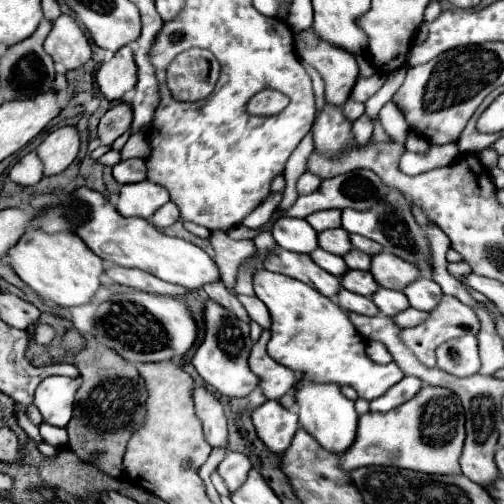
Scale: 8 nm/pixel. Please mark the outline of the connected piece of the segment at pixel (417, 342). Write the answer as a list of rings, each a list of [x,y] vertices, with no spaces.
[[[443,296],[441,298],[441,304],[431,312],[429,320],[425,320],[425,324],[419,324],[419,326],[413,326],[413,328],[405,328],[401,332],[401,340],[407,344],[407,348],[425,364],[425,366],[435,366],[435,350],[439,344],[451,340],[451,338],[459,338],[459,336],[465,336],[465,334],[477,334],[479,332],[479,320],[477,320],[477,314],[457,302],[453,296]]]

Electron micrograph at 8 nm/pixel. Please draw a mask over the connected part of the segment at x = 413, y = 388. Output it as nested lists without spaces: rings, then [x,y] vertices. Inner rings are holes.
[[[407,376],[399,384],[395,384],[393,388],[389,388],[389,392],[385,396],[375,398],[369,408],[371,408],[371,412],[389,412],[389,410],[401,406],[403,402],[411,400],[421,388],[423,388],[423,382],[419,378]]]

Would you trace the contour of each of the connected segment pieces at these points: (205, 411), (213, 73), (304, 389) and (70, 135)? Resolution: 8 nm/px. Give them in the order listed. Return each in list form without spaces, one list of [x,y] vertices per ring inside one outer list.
[[[193,386],[193,400],[199,420],[203,420],[205,438],[211,446],[227,446],[227,422],[217,396],[205,386]]]
[[[203,48],[185,50],[167,70],[167,86],[173,98],[185,102],[205,99],[214,90],[220,64],[213,52]]]
[[[299,378],[295,384],[295,402],[297,402],[297,414],[299,424],[323,446],[329,448],[335,454],[345,452],[349,444],[353,444],[353,436],[357,432],[357,412],[353,406],[353,400],[345,398],[341,394],[341,386],[335,382],[311,382],[305,378]]]
[[[61,126],[53,130],[37,148],[37,156],[45,164],[45,176],[61,174],[79,154],[81,138],[75,126]]]

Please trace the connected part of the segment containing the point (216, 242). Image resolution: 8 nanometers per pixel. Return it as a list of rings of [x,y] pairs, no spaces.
[[[213,232],[209,240],[215,250],[215,264],[219,266],[221,280],[229,284],[229,290],[233,290],[237,268],[245,258],[249,258],[255,252],[254,242],[253,240],[233,240],[225,232]]]

